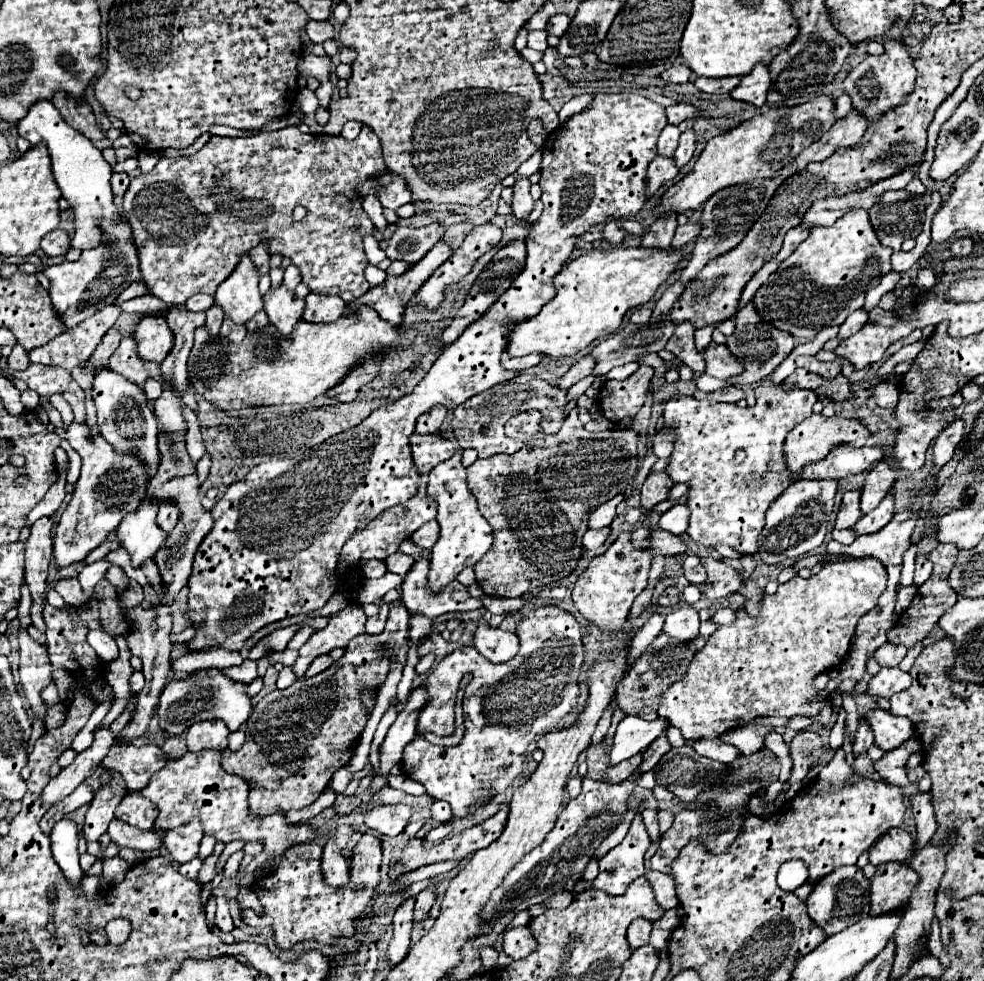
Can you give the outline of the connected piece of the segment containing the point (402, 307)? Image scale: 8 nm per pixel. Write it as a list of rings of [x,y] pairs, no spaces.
[[[440,241],[438,245],[434,245],[434,247],[430,249],[430,255],[426,255],[426,259],[422,259],[422,261],[418,261],[418,263],[410,265],[406,273],[396,275],[396,277],[388,275],[388,277],[386,277],[386,281],[384,281],[384,285],[370,287],[370,289],[366,291],[366,295],[362,295],[360,299],[356,299],[356,301],[348,303],[348,307],[346,307],[346,309],[348,309],[348,313],[358,313],[358,309],[360,309],[362,305],[368,305],[368,307],[372,307],[372,309],[380,315],[380,319],[388,321],[390,325],[396,325],[396,327],[398,327],[398,325],[402,325],[404,311],[406,311],[406,307],[408,307],[408,303],[410,303],[412,295],[414,295],[414,293],[424,285],[424,281],[432,275],[432,271],[436,271],[436,269],[438,269],[446,259],[450,259],[450,255],[452,255],[452,247],[450,247],[450,243]]]

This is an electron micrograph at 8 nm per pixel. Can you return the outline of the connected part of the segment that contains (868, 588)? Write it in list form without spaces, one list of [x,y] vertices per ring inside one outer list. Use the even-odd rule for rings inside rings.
[[[870,557],[828,563],[810,579],[802,579],[798,575],[792,577],[788,583],[782,583],[774,595],[764,597],[758,619],[752,619],[744,609],[738,609],[736,623],[720,627],[708,639],[706,647],[692,659],[688,675],[662,695],[658,715],[672,727],[678,727],[686,739],[694,741],[720,737],[730,729],[754,721],[756,717],[816,717],[828,705],[828,697],[824,701],[816,699],[822,689],[814,687],[814,677],[842,663],[850,649],[858,619],[876,607],[878,595],[882,595],[884,589],[886,569],[878,559]]]

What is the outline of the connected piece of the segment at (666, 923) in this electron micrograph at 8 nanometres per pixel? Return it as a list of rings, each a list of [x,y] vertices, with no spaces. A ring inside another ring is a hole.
[[[672,908],[666,911],[666,915],[658,921],[654,921],[656,927],[662,927],[662,929],[674,929],[680,925],[680,917],[678,917],[677,908]]]

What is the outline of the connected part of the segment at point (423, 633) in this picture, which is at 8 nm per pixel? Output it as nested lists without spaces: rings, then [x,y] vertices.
[[[412,615],[410,619],[410,649],[408,649],[408,663],[418,661],[418,643],[426,637],[430,637],[430,629],[434,625],[434,619],[424,615]]]

